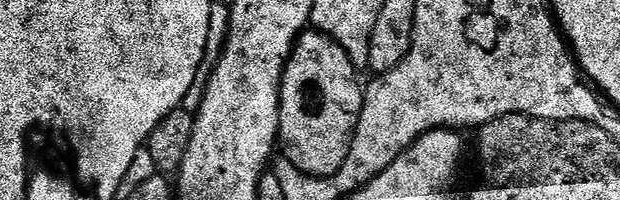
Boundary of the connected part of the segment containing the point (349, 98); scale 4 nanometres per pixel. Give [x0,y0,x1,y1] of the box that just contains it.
[277,30,363,177]

